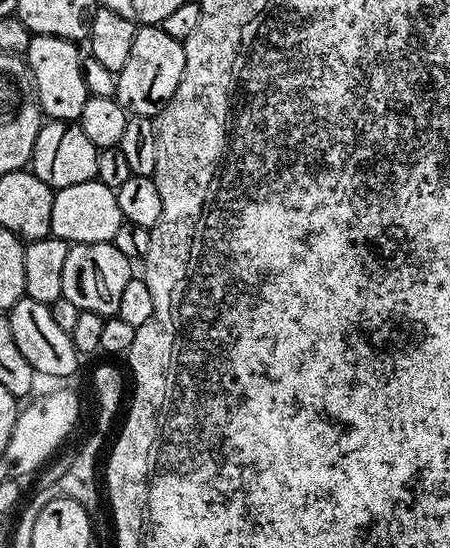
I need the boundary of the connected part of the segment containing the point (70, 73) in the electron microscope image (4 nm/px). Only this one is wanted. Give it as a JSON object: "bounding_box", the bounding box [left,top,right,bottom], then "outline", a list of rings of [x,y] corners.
{"bounding_box":[24,34,91,122],"outline":[[[34,34],[30,37],[29,47],[24,52],[24,59],[33,73],[33,83],[37,89],[37,99],[42,115],[46,119],[58,122],[72,122],[80,119],[83,104],[91,97],[85,83],[83,54],[77,51],[78,43],[72,38]]]}

